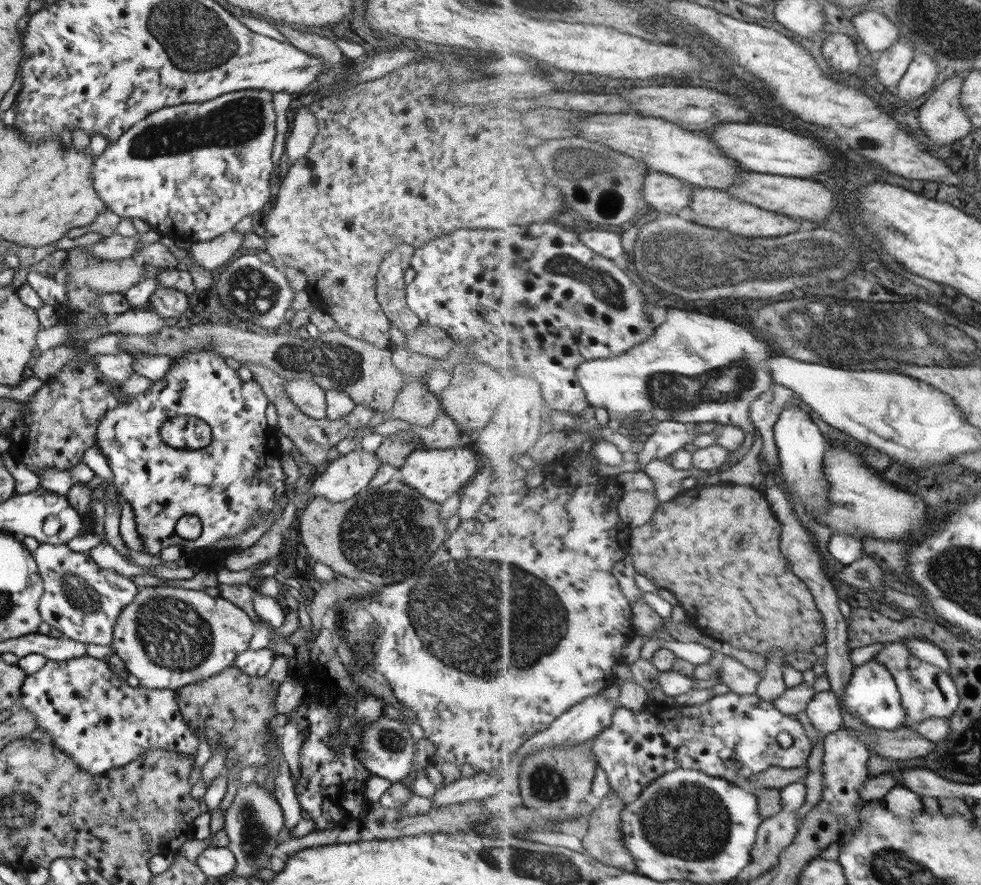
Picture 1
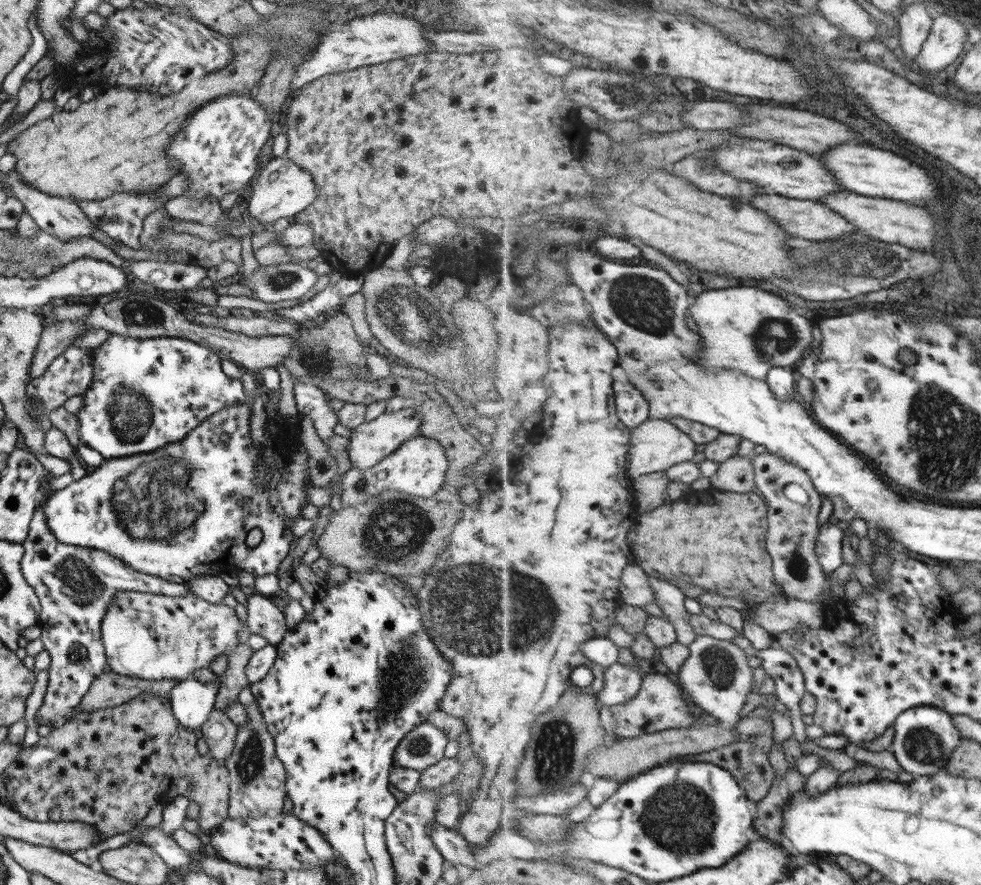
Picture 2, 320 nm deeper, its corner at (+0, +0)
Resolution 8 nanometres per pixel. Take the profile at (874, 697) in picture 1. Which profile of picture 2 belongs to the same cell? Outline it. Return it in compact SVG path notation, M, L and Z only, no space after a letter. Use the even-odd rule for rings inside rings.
M916 706L900 714L897 719L891 750L898 764L913 776L936 775L944 772L962 737L961 729L946 710L933 706Z

